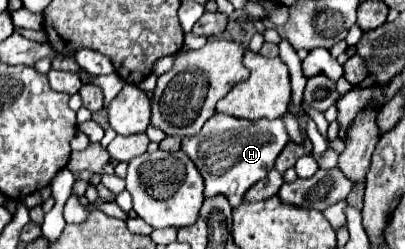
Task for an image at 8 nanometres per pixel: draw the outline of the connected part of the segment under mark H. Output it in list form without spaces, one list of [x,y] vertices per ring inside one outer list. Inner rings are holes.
[[[215,114],[201,128],[197,136],[189,136],[181,140],[181,150],[193,160],[197,170],[205,182],[205,198],[225,196],[233,208],[243,202],[245,192],[259,180],[267,176],[273,168],[275,158],[281,154],[285,144],[289,142],[289,134],[285,130],[283,120],[237,120],[233,116]]]

